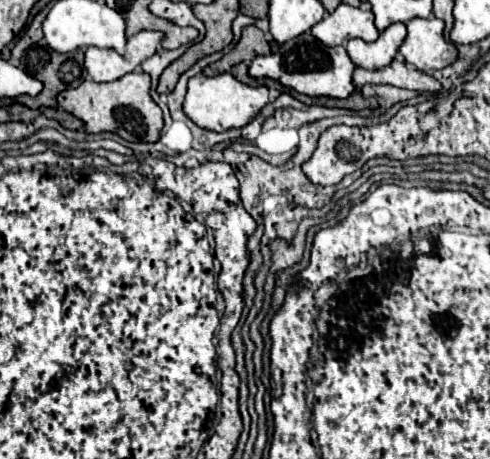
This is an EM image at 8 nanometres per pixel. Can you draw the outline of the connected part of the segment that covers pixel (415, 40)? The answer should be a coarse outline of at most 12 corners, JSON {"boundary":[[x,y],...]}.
{"boundary":[[414,18],[400,46],[422,72],[458,60],[444,38],[444,22]]}

